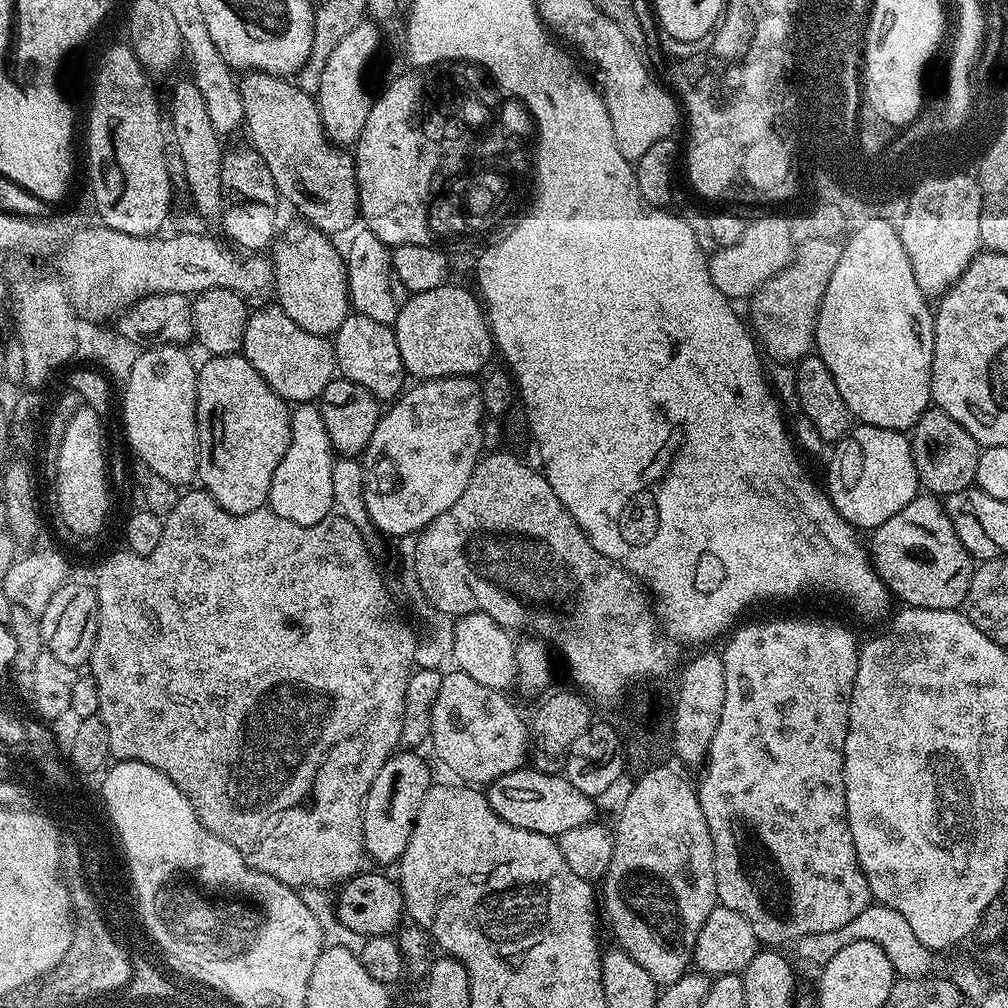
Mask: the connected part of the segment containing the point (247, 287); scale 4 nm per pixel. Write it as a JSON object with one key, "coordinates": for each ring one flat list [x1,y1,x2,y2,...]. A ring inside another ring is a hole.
{"coordinates":[[95,226,81,236,73,235,72,252,67,253,68,274,73,279,73,291,76,292,76,304,88,322,106,322,124,312,132,304,148,295,173,292,191,297,210,290,225,288,239,292,245,298,252,298,255,292,264,292,273,287,272,261,264,254,241,254,227,243,219,244,212,236,203,236,200,232,180,232,177,236,131,236,122,234,113,228]]}

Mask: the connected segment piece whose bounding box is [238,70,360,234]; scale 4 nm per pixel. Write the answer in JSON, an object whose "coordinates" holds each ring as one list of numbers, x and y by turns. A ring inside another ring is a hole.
{"coordinates":[[251,70,245,71,239,77,238,87,242,94,243,127,246,132,248,128,248,136,252,139,249,140,251,147,256,149,262,162,266,162,266,170,270,170,270,178,274,178,277,193,283,199,285,196,313,228,329,234,344,231,347,233,353,227,351,224,355,220,357,223,360,216,356,162,351,151,333,144,328,139,313,93,303,92,299,83,291,79]]}

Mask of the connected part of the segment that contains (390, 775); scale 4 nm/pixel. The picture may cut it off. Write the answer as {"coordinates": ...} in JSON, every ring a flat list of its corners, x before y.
{"coordinates":[[397,751,386,762,386,766,378,770,378,778,374,778,374,786,364,800,362,830,364,851,369,861,372,859,380,864,392,865,399,861,410,842,418,810,433,783,434,777,427,762,416,752]]}

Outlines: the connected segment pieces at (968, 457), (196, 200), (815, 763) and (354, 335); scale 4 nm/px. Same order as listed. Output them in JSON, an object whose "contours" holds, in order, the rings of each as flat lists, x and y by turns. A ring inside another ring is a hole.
{"contours":[[[935,406,929,407,910,429,910,439,914,466,918,470,920,487,925,493,937,498,946,498,958,490,975,485,982,445,961,424,954,422,950,414],[936,468,940,470,938,480,936,480]],[[191,78,180,80,172,88,172,124,170,120,170,136,176,139,180,147,180,164,184,167,184,176,188,179,188,192,192,195,192,204,204,216,221,215,224,203,224,191,222,190,222,166,226,148,223,148,222,138,214,130,214,122,210,122,210,113,206,110,206,101,202,98,202,90]],[[772,616,769,620,742,624,727,637,728,645,722,648,726,702,722,702,722,718,718,722,718,730,714,730,708,759,702,768,704,777,698,783,698,795,702,814,706,814,706,826,712,835,712,849,716,859,716,895,719,903,742,914,742,918,750,922,761,945,780,946,788,936,788,920,796,924,800,932,825,934,844,927,851,919,858,917,872,900,872,891,868,888,864,871,856,861,844,789,844,743,848,733,848,711,854,690,854,678,858,674,860,644,846,625,839,624,836,620,819,620,816,616]],[[350,314,334,333,334,343,336,366,343,379,370,390,370,394,381,402,395,401,405,391,406,373,402,354,398,354,396,333,389,325,374,322,374,318]]]}

